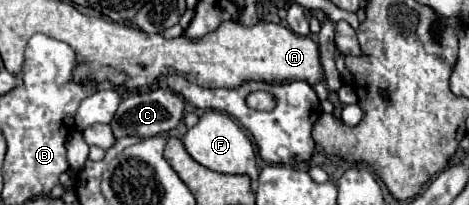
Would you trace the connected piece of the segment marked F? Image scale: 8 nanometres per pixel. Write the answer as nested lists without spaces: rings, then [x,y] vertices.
[[[216,110],[205,112],[199,118],[199,122],[187,132],[187,136],[183,138],[183,144],[187,152],[191,154],[191,158],[197,160],[201,166],[213,172],[221,172],[221,174],[245,174],[251,178],[253,188],[255,188],[260,171],[254,146],[243,129],[235,124],[229,115]]]

